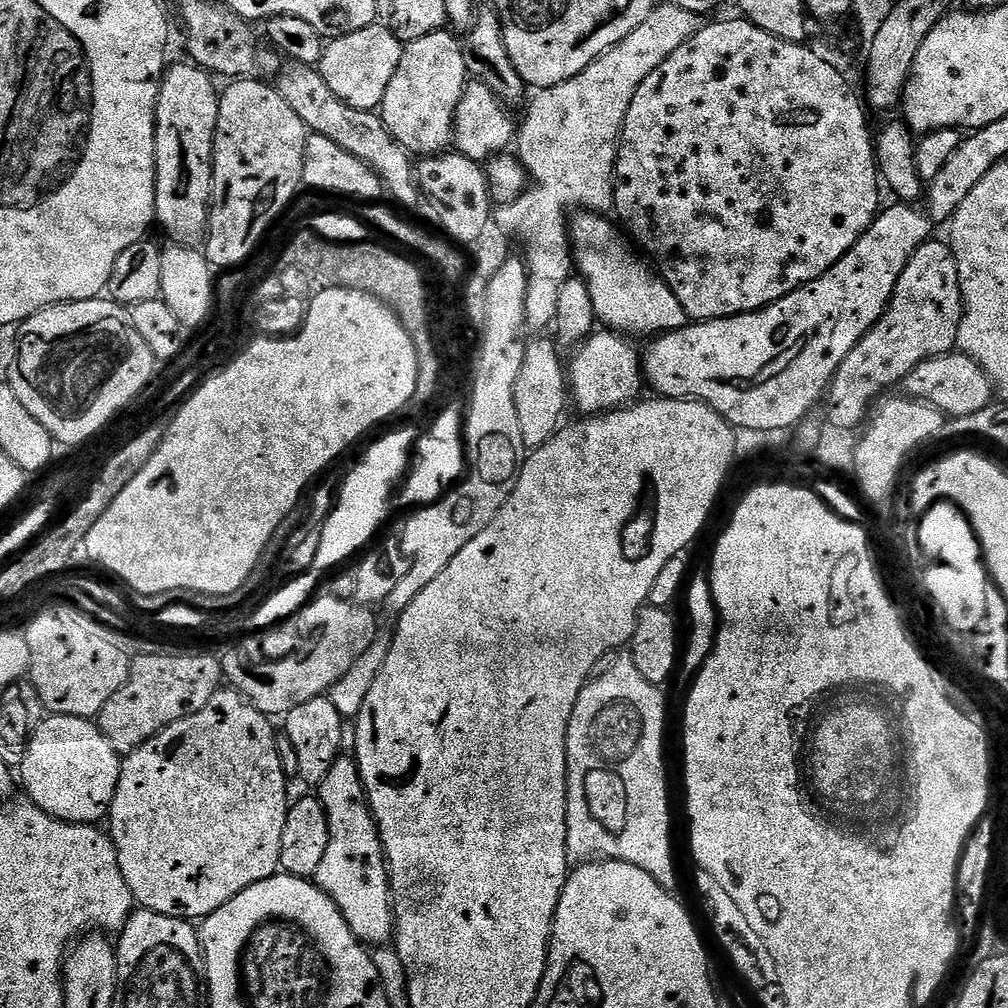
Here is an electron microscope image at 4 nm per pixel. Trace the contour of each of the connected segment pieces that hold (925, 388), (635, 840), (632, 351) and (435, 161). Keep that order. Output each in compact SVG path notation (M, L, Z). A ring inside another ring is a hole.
M959 350L935 356L914 366L914 370L910 370L902 381L902 392L911 399L923 400L948 418L978 414L978 410L986 410L994 400L992 380L984 373L984 367Z
M620 655L611 661L613 664L608 669L605 667L599 675L589 679L582 694L578 694L574 714L570 714L566 814L568 855L575 859L577 856L577 861L580 862L588 862L593 858L635 861L636 864L644 865L649 872L655 873L665 888L672 884L672 876L678 868L668 861L667 813L660 767L661 701L654 691L656 685L642 678L631 655Z
M596 330L593 331L592 335L589 336L588 339L585 340L583 344L579 345L579 347L575 349L576 357L573 358L572 365L570 365L570 363L567 365L566 377L567 377L567 383L570 385L571 403L572 404L576 403L576 408L578 411L580 411L580 414L583 414L585 417L590 417L597 414L611 412L613 408L623 408L633 403L633 401L635 401L637 397L641 395L641 393L639 394L640 391L642 390L645 391L646 381L644 378L644 370L642 367L642 356L641 353L638 351L638 348L636 352L636 348L632 344L635 343L633 343L631 339L625 338L623 335L617 334L611 330Z
M455 150L439 156L423 157L415 165L416 182L421 193L432 199L436 216L440 219L443 235L460 246L471 246L486 222L493 219L494 201L485 169Z

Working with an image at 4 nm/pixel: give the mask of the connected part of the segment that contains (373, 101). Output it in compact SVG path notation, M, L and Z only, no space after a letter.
M380 27L363 28L354 34L329 39L324 45L324 53L318 65L322 78L326 78L326 86L330 86L330 90L334 90L334 94L342 98L342 102L367 112L379 109L386 94L386 86L390 86L390 78L394 78L394 70L398 70L398 62L404 53L404 44L392 33L391 27Z

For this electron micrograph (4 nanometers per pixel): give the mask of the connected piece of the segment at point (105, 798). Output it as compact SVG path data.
M49 715L41 724L35 725L28 746L22 753L24 761L18 768L18 780L28 791L27 799L38 805L46 814L58 818L67 824L99 825L100 819L107 817L112 810L114 794L118 790L121 753L110 746L106 734L91 719L83 716Z

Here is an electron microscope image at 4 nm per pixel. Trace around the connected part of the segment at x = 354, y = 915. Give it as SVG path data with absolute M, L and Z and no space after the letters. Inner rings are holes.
M341 758L330 766L330 774L318 785L318 799L326 810L330 826L330 842L326 846L326 858L318 866L314 883L338 906L346 918L350 930L365 946L384 946L393 939L394 921L392 918L392 891L388 885L388 863L384 861L384 847L380 841L380 831L376 828L376 819L368 805L368 796L364 792L364 783L355 759Z

